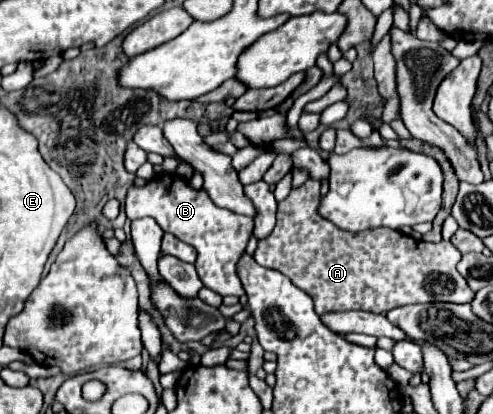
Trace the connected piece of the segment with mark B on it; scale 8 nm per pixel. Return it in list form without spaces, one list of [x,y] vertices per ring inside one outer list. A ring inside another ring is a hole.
[[[159,173],[143,187],[131,185],[125,201],[127,217],[153,217],[163,231],[173,233],[183,243],[189,243],[197,251],[197,273],[205,287],[213,289],[219,295],[237,295],[245,293],[241,279],[237,275],[237,263],[245,253],[247,241],[253,233],[253,219],[229,213],[227,209],[217,207],[205,189],[193,189],[187,179],[177,173]]]

